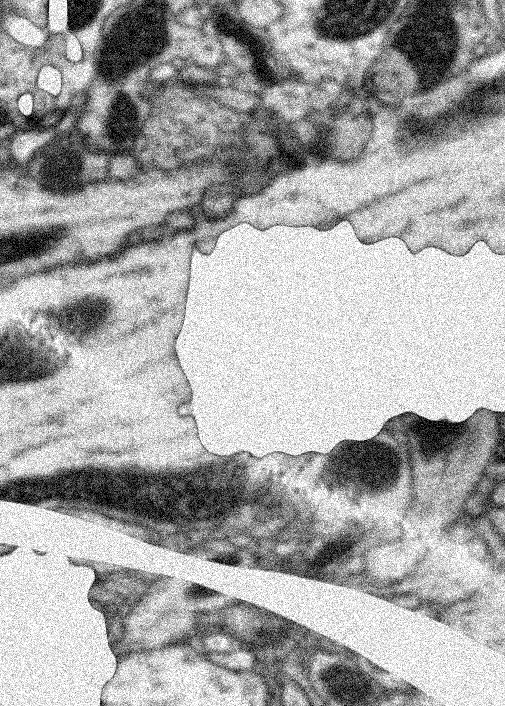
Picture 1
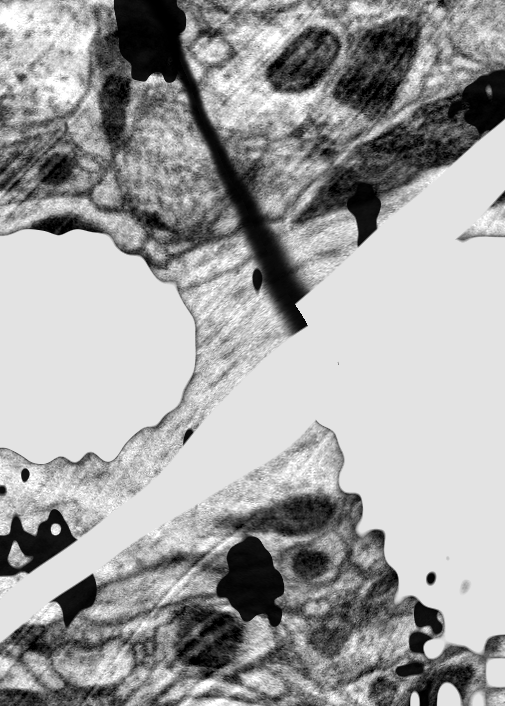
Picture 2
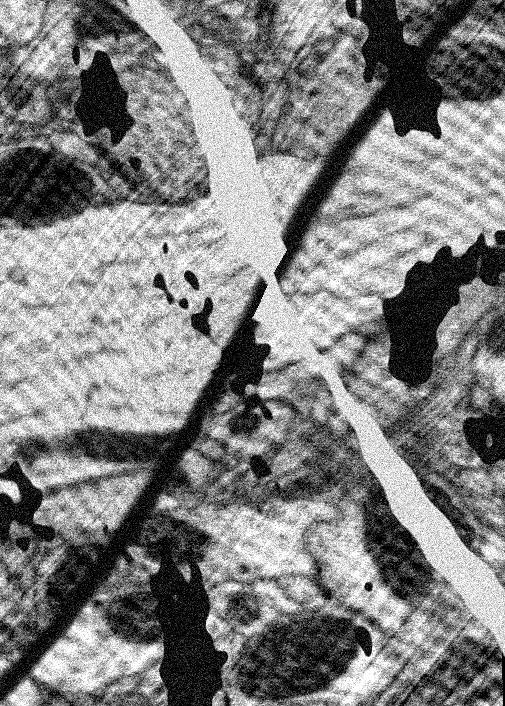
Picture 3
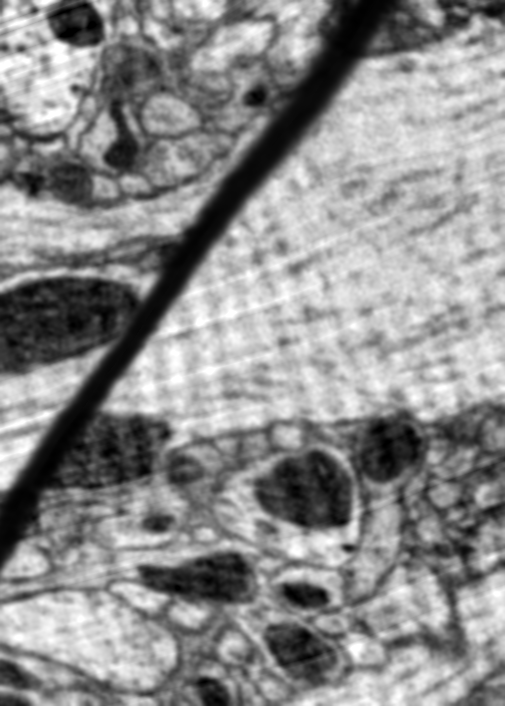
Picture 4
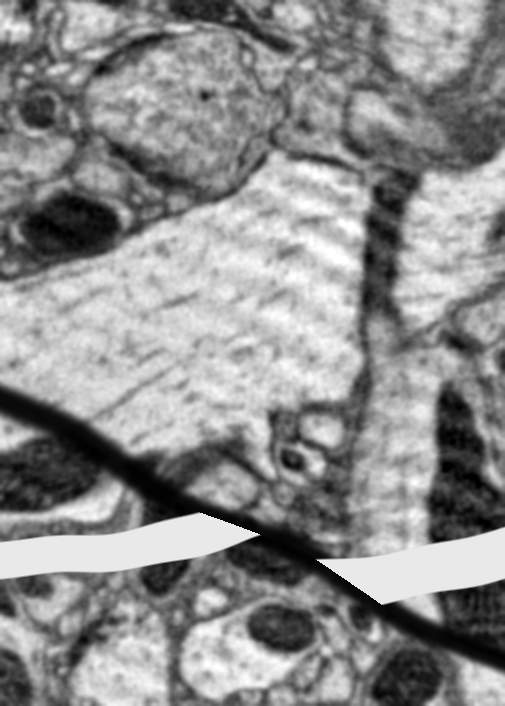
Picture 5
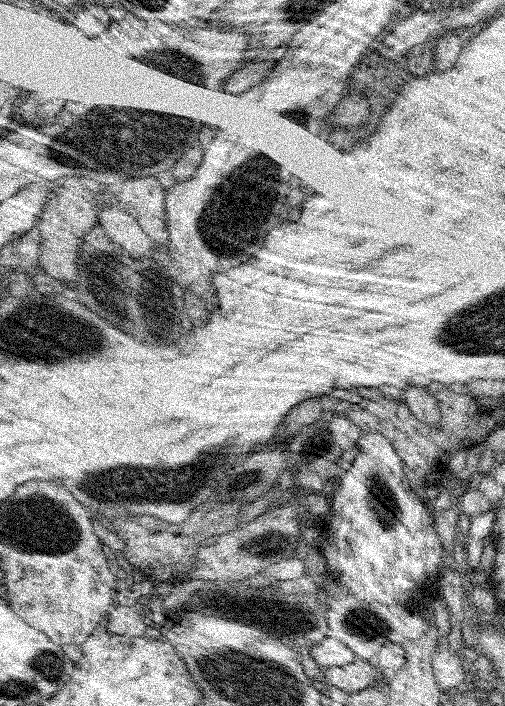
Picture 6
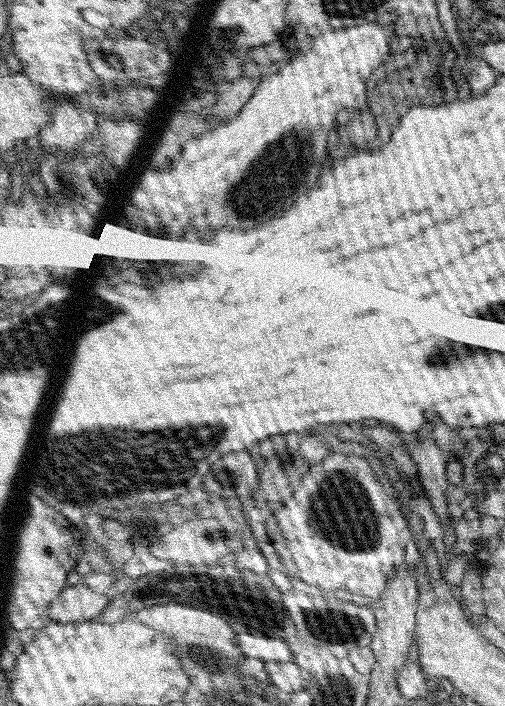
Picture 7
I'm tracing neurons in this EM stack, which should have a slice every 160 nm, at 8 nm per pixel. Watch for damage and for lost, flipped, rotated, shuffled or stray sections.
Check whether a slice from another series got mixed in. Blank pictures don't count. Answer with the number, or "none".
none

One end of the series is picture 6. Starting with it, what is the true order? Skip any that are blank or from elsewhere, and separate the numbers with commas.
6, 7, 4, 1, 2, 3, 5

